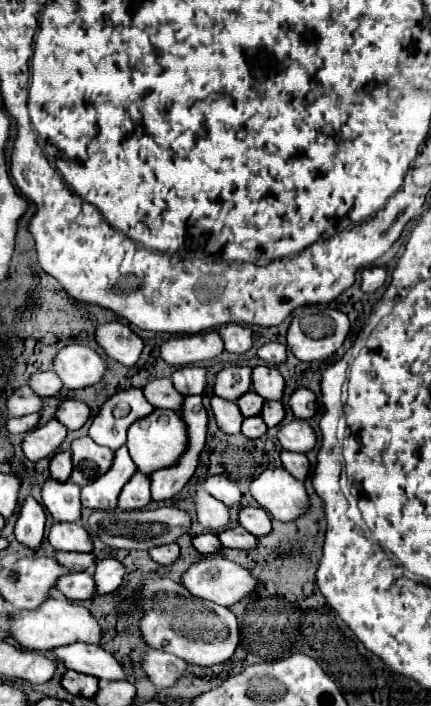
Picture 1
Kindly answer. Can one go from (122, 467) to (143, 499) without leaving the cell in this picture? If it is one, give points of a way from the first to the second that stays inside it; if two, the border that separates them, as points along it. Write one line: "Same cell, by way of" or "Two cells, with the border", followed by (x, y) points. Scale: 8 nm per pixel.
Two cells, with the border (117, 507), (117, 500), (119, 494), (121, 493), (121, 490), (123, 489), (123, 486), (133, 477), (133, 474), (138, 471)

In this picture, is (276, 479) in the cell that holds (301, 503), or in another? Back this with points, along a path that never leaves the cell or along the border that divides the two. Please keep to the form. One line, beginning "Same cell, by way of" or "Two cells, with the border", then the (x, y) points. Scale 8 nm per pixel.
Same cell, by way of (290, 490)

